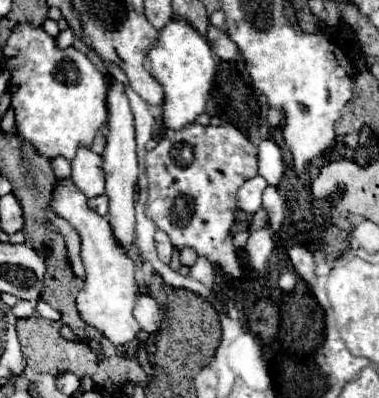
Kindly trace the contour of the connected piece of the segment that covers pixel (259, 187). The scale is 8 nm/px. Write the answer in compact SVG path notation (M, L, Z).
M256 175L246 181L238 191L238 209L246 213L256 213L262 207L262 191L266 187L266 179Z

